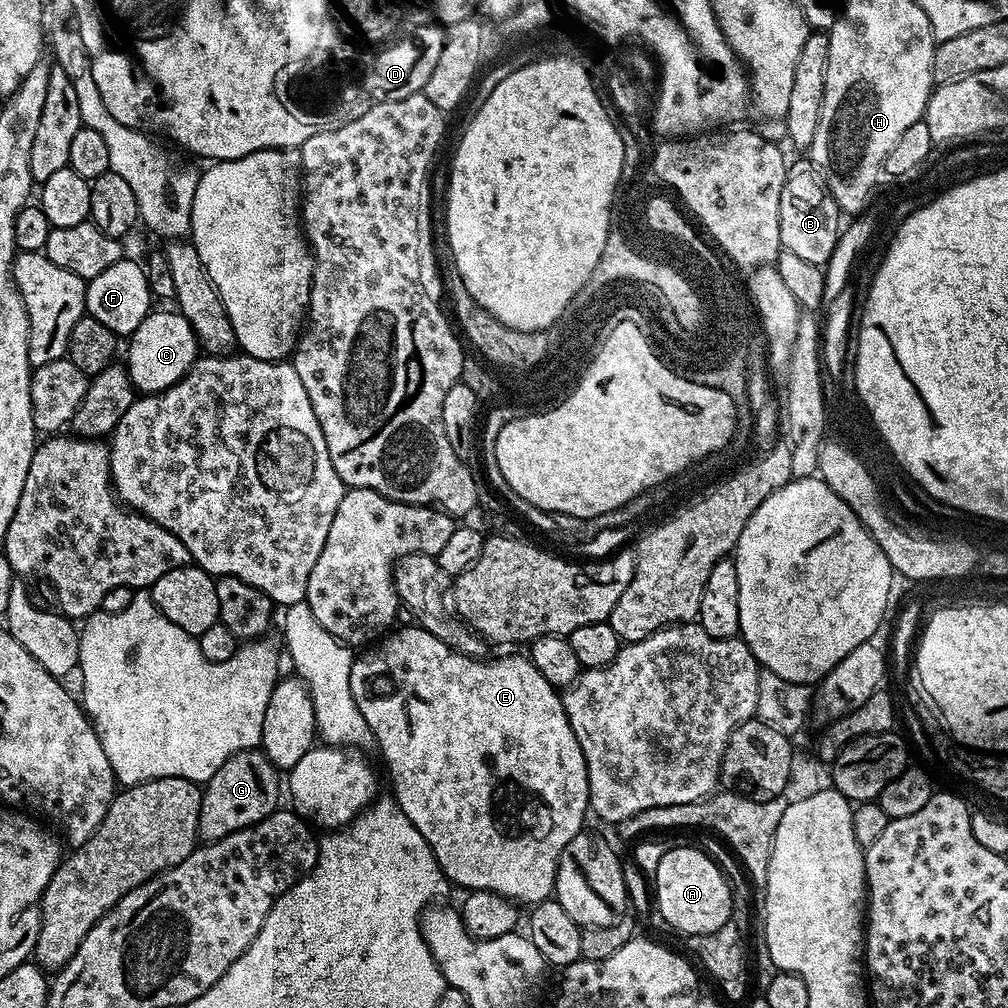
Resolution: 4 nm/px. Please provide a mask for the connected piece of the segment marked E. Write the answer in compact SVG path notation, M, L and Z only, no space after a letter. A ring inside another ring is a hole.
M397 627L379 642L365 647L361 651L364 653L361 656L359 653L353 659L350 670L350 694L354 694L354 702L358 702L358 710L362 710L366 726L370 726L375 747L380 747L380 752L384 755L384 764L388 767L389 778L392 779L391 795L402 814L406 814L406 818L414 822L418 834L426 838L438 866L444 871L445 880L455 887L457 884L458 887L464 888L463 890L493 892L505 896L507 900L520 906L540 904L553 895L562 850L566 850L568 843L585 827L584 815L587 817L590 812L586 758L566 718L561 693L553 688L550 682L546 682L542 674L538 674L527 655L500 656L497 660L475 660L472 656L464 656L468 654L452 648L445 640L438 639L424 628L411 627Z

